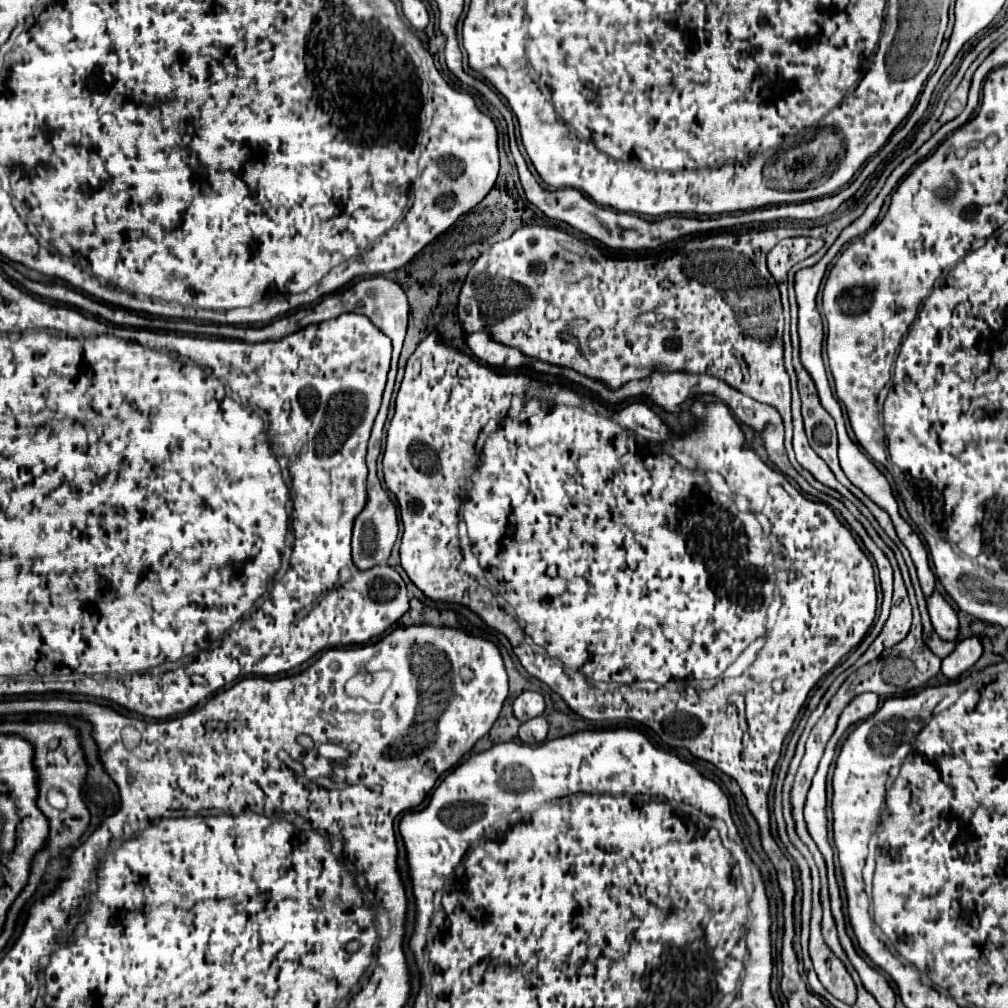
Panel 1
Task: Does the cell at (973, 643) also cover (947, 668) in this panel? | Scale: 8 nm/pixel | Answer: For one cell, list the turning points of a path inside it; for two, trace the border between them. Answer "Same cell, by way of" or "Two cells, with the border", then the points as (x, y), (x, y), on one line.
Same cell, by way of (966, 648)

